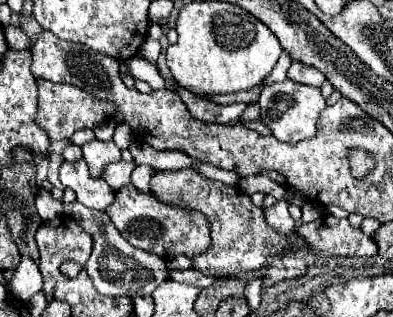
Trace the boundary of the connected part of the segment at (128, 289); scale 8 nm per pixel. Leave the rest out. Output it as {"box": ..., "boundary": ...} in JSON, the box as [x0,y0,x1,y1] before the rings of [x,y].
{"box":[63,202,169,296],"boundary":[[[75,202],[75,204],[65,204],[63,206],[65,214],[71,216],[83,230],[87,230],[93,236],[93,254],[87,262],[87,274],[93,280],[95,288],[107,296],[145,296],[151,294],[161,282],[169,280],[167,274],[167,266],[165,260],[161,260],[159,256],[153,256],[151,252],[143,252],[139,248],[133,248],[127,240],[123,240],[123,236],[115,230],[115,226],[111,224],[109,216],[105,212],[95,212],[85,208],[83,204]]]}

